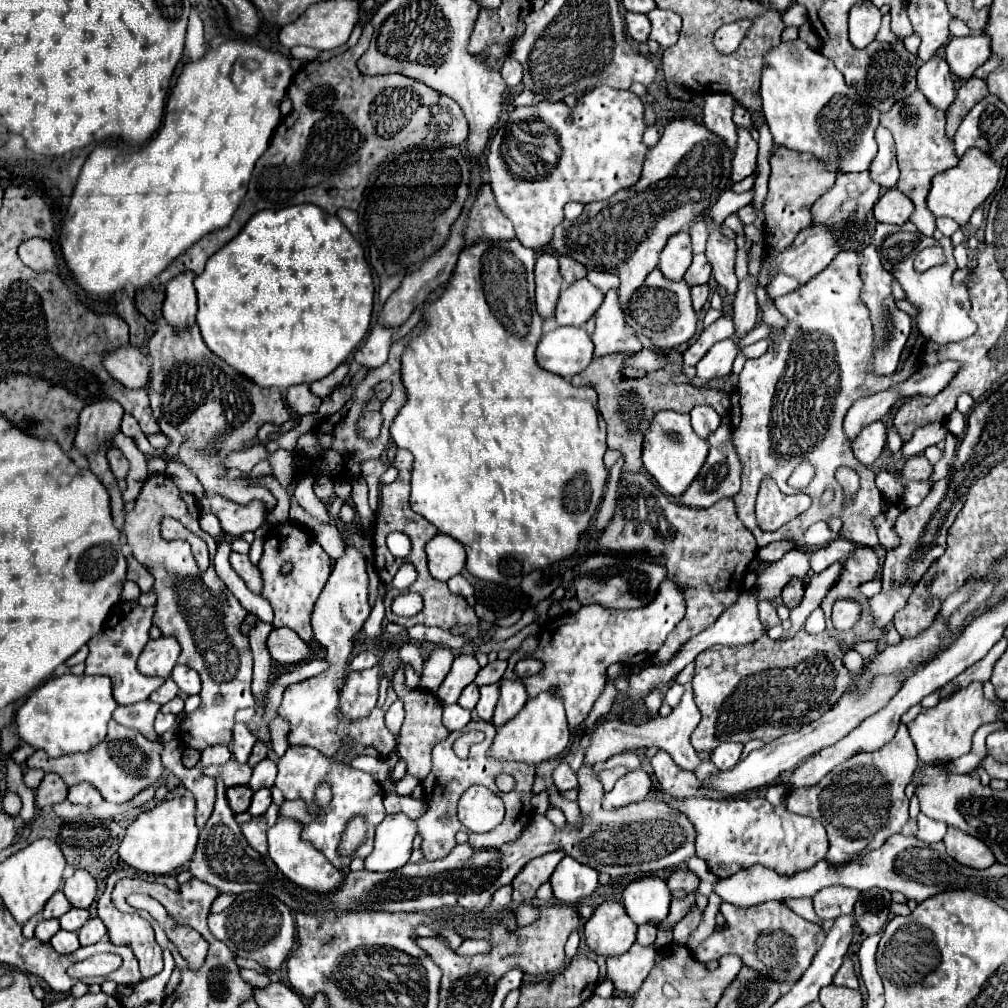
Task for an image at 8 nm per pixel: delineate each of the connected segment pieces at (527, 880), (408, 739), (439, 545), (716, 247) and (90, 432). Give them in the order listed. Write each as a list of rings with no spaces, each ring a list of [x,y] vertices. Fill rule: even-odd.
[[[557,850],[553,854],[545,854],[539,858],[533,858],[513,880],[513,902],[515,904],[531,904],[535,898],[537,888],[547,882],[557,868],[557,864],[563,858],[563,850]]]
[[[397,670],[395,672],[395,678],[393,678],[393,688],[397,692],[397,696],[405,702],[405,722],[401,726],[401,738],[399,738],[399,746],[397,746],[397,754],[399,758],[407,760],[407,772],[417,776],[419,780],[425,780],[425,776],[431,772],[433,768],[433,762],[431,762],[431,750],[437,742],[441,742],[443,738],[449,736],[449,730],[443,726],[441,722],[441,712],[443,712],[443,706],[439,702],[439,698],[435,698],[433,692],[427,692],[427,690],[421,690],[421,688],[415,688],[415,690],[409,690],[403,686],[403,670]]]
[[[437,534],[425,546],[427,564],[431,576],[447,582],[451,576],[459,574],[465,566],[465,550],[461,542],[455,542],[447,534]]]
[[[707,218],[707,228],[709,228],[709,240],[707,240],[707,250],[705,256],[711,262],[713,268],[713,278],[721,288],[727,290],[727,294],[735,296],[737,294],[737,276],[735,276],[735,256],[737,256],[737,244],[735,240],[723,236],[721,224],[715,224],[711,218]]]
[[[99,400],[89,404],[79,416],[79,430],[75,446],[81,454],[95,450],[99,444],[107,444],[107,438],[119,430],[123,408],[115,400]]]

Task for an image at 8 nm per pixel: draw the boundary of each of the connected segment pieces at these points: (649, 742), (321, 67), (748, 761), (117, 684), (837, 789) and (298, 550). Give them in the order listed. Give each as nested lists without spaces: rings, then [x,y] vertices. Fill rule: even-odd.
[[[685,688],[681,704],[675,706],[671,710],[671,714],[665,716],[665,718],[657,716],[655,720],[645,722],[643,726],[635,726],[635,724],[621,722],[621,720],[607,720],[605,724],[599,724],[595,730],[589,732],[591,742],[589,742],[589,748],[585,748],[585,760],[583,760],[583,764],[599,766],[601,762],[609,760],[615,754],[621,754],[621,752],[627,752],[627,750],[637,750],[637,748],[657,746],[657,748],[669,752],[671,758],[675,760],[675,764],[681,766],[683,770],[695,770],[695,766],[699,764],[699,756],[693,750],[693,746],[689,742],[689,736],[693,734],[693,730],[699,724],[699,720],[701,720],[701,714],[699,714],[699,708],[695,706],[693,688]]]
[[[365,24],[363,34],[361,34],[355,48],[351,48],[339,56],[333,56],[331,60],[325,60],[325,62],[317,62],[317,60],[307,62],[293,76],[293,82],[287,90],[287,94],[293,102],[293,112],[279,122],[279,126],[273,132],[273,138],[271,138],[267,152],[257,160],[255,170],[253,170],[253,178],[249,182],[249,190],[247,190],[241,206],[233,214],[229,226],[225,226],[223,230],[215,230],[215,234],[209,234],[207,238],[201,238],[195,246],[191,246],[191,250],[187,250],[187,254],[175,258],[175,262],[171,262],[171,266],[167,266],[167,270],[163,270],[163,274],[159,274],[157,280],[161,284],[169,282],[173,276],[177,276],[179,272],[185,272],[185,270],[201,274],[207,258],[213,252],[217,252],[225,242],[229,242],[235,234],[239,234],[239,230],[245,226],[245,222],[261,208],[279,210],[279,208],[309,202],[309,204],[323,208],[329,214],[335,214],[343,206],[357,210],[361,204],[363,192],[367,188],[367,182],[379,164],[411,150],[413,146],[437,146],[437,144],[439,146],[449,146],[449,144],[459,146],[465,142],[465,138],[469,134],[467,118],[453,98],[447,98],[445,94],[439,94],[437,90],[431,90],[429,86],[421,84],[417,80],[411,80],[407,76],[401,76],[401,74],[363,76],[357,70],[357,66],[355,66],[357,58],[369,46],[371,34],[373,34],[373,26]]]
[[[903,672],[899,676],[879,676],[873,680],[871,690],[865,696],[857,696],[857,694],[843,694],[839,698],[839,702],[827,710],[821,718],[817,718],[811,724],[801,726],[799,732],[793,734],[785,734],[777,740],[773,740],[771,744],[765,744],[765,748],[761,750],[753,750],[747,758],[739,760],[731,770],[719,770],[717,774],[711,774],[707,780],[701,780],[701,788],[707,790],[715,790],[715,792],[723,792],[727,796],[739,796],[743,792],[749,790],[757,790],[761,786],[773,784],[783,772],[793,770],[797,764],[801,764],[803,760],[807,760],[809,756],[813,756],[815,752],[823,750],[825,746],[831,746],[835,742],[839,742],[841,738],[845,738],[855,726],[859,726],[867,716],[875,714],[877,710],[881,710],[899,690],[899,686],[903,684],[903,680],[907,676],[911,676],[913,672]]]
[[[119,602],[113,608],[109,620],[105,622],[105,628],[89,642],[91,652],[85,660],[85,664],[87,664],[85,674],[109,676],[113,682],[113,696],[115,696],[117,704],[135,704],[135,702],[147,700],[149,694],[165,682],[163,678],[143,676],[137,670],[137,656],[141,654],[143,646],[149,640],[151,616],[153,616],[153,608],[141,608],[137,602]]]
[[[901,724],[895,738],[875,752],[861,752],[847,762],[835,766],[819,786],[799,788],[787,796],[787,808],[795,814],[811,816],[819,820],[829,838],[827,860],[831,864],[843,864],[855,860],[863,852],[883,846],[883,842],[901,832],[903,824],[909,820],[909,800],[905,796],[905,786],[911,782],[917,768],[917,750]]]
[[[291,522],[279,524],[267,534],[267,542],[263,546],[263,556],[259,562],[259,568],[263,572],[263,598],[267,598],[273,606],[275,620],[273,628],[287,626],[295,630],[305,642],[313,642],[313,630],[311,630],[311,610],[331,574],[331,558],[329,554],[313,540],[313,536]],[[283,564],[291,564],[291,572],[285,576],[281,572]]]

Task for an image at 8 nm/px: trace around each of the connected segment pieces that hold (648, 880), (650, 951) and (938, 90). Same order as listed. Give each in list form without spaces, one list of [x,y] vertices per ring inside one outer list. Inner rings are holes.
[[[641,876],[623,890],[623,906],[635,924],[657,924],[669,914],[671,890],[661,876]]]
[[[635,942],[627,954],[607,958],[607,978],[613,980],[617,990],[635,992],[653,970],[655,954],[655,946],[639,946]]]
[[[931,58],[929,62],[921,64],[917,72],[917,86],[931,102],[931,106],[939,110],[947,110],[955,100],[951,70],[943,58]]]

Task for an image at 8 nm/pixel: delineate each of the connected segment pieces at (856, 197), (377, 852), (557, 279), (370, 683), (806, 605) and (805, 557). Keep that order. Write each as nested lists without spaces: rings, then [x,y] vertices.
[[[869,172],[839,174],[833,188],[827,190],[827,194],[823,194],[823,198],[819,198],[813,204],[811,214],[815,218],[815,224],[825,224],[843,236],[853,238],[853,240],[849,240],[845,250],[861,250],[861,238],[855,238],[855,236],[861,234],[863,224],[865,224],[865,216],[867,216],[867,212],[871,212],[873,204],[879,200],[879,196],[881,196],[881,186],[871,180]]]
[[[405,814],[385,816],[375,828],[373,852],[365,858],[365,870],[391,872],[409,862],[411,844],[417,836],[417,826]]]
[[[541,252],[535,264],[535,282],[537,282],[537,312],[543,318],[549,318],[555,312],[563,276],[559,274],[557,256],[551,252]]]
[[[379,666],[363,672],[349,672],[347,686],[343,686],[341,690],[341,704],[339,704],[341,714],[349,720],[367,716],[377,704],[379,682],[381,682]]]
[[[833,564],[829,566],[827,570],[819,572],[819,574],[813,574],[807,584],[805,584],[805,596],[801,600],[801,604],[797,608],[791,610],[791,628],[785,630],[783,634],[783,640],[785,638],[791,638],[793,634],[799,632],[799,628],[805,624],[807,616],[821,604],[821,600],[825,598],[825,594],[831,590],[831,586],[837,582],[839,574],[841,574],[841,568],[843,564]]]
[[[789,550],[783,560],[777,560],[767,566],[757,578],[755,584],[755,596],[759,600],[777,602],[781,596],[781,590],[791,578],[805,578],[809,574],[809,552],[805,550]]]

